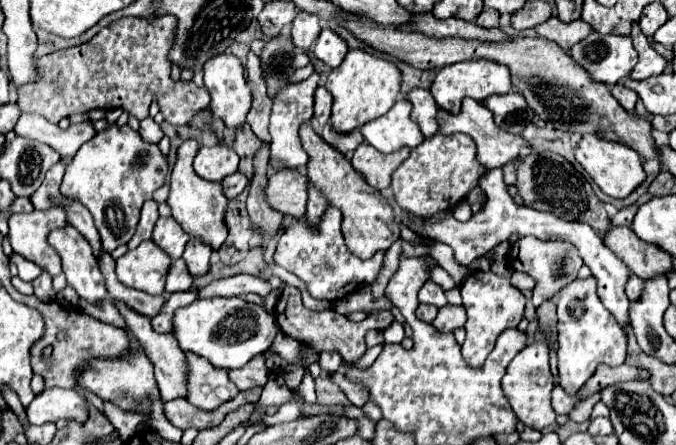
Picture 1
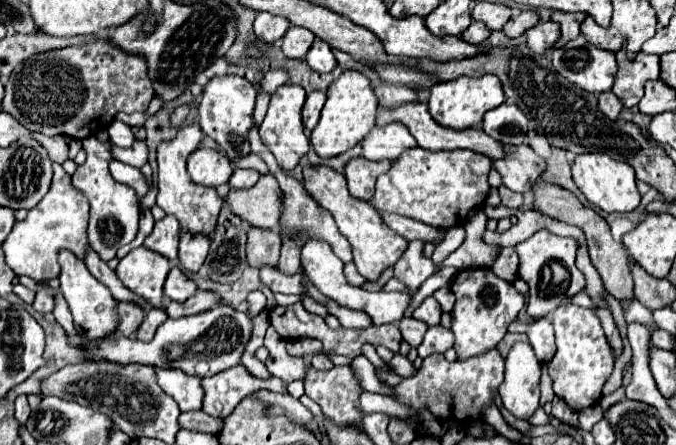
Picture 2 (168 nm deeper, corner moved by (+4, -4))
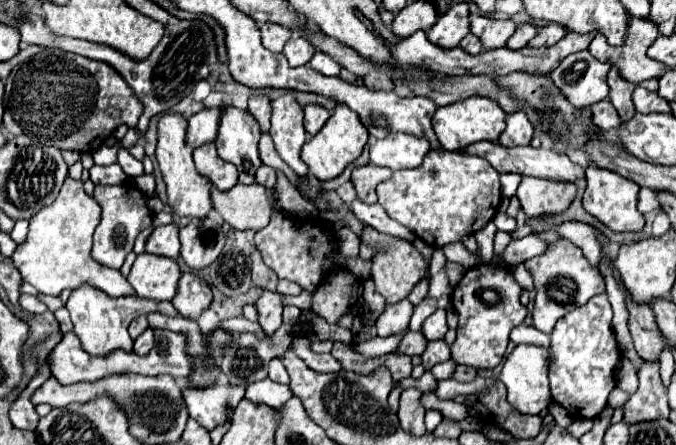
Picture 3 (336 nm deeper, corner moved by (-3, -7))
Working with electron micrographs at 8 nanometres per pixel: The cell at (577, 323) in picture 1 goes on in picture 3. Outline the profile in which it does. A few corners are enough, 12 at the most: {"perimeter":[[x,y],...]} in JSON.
{"perimeter":[[607,294],[551,332],[551,394],[595,418],[621,352]]}

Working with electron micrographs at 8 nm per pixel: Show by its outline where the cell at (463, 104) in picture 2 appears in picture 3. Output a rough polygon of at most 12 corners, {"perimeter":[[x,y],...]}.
{"perimeter":[[487,96],[437,108],[445,150],[497,142],[507,114]]}

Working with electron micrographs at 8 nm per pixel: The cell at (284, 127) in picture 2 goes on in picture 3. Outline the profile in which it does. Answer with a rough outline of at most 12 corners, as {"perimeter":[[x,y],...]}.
{"perimeter":[[293,94],[273,100],[271,138],[287,166],[305,176],[303,108]]}

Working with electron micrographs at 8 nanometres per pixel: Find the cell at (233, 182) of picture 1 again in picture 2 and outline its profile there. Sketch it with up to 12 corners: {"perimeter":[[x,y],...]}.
{"perimeter":[[236,169],[228,185],[248,189],[256,185],[260,173],[254,169]]}

